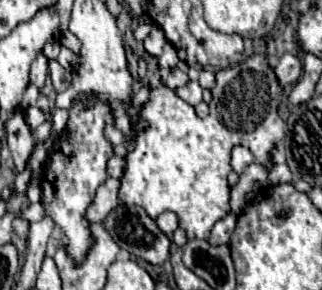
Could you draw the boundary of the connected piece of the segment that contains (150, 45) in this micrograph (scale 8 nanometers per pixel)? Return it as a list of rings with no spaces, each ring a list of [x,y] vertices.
[[[154,25],[154,29],[152,29],[152,33],[144,39],[144,47],[146,47],[146,51],[150,53],[150,55],[162,55],[162,49],[164,49],[164,45],[166,45],[168,41],[166,41],[166,35],[164,35],[164,31],[162,31],[162,27],[156,27]]]

